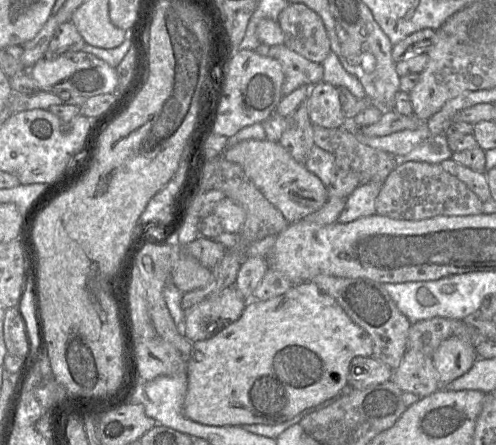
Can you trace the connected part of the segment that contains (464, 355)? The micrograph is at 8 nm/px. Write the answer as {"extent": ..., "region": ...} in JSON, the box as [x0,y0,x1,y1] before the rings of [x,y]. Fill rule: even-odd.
{"extent":[432,336,477,387],"region":[[[454,336],[442,341],[432,354],[440,387],[469,371],[477,358],[475,347],[465,339]]]}

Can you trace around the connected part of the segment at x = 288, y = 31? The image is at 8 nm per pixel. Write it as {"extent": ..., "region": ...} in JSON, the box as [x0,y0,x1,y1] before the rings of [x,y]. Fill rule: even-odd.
{"extent":[279,3,331,64],"region":[[[289,3],[279,16],[284,45],[309,61],[321,64],[331,52],[321,17],[302,3]]]}

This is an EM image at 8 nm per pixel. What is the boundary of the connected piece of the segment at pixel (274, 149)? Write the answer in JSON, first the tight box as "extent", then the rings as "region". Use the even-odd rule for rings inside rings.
{"extent":[223,140,328,223],"region":[[[243,140],[223,151],[225,159],[239,164],[248,178],[287,219],[294,223],[318,211],[328,201],[327,187],[321,179],[297,162],[279,142]]]}

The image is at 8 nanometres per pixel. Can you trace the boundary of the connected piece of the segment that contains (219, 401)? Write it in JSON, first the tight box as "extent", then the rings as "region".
{"extent":[183,281,372,426],"region":[[[311,281],[295,284],[280,296],[249,300],[239,319],[213,337],[192,343],[183,412],[190,420],[209,426],[280,424],[335,396],[348,384],[351,360],[372,355],[369,334],[351,320],[333,297]]]}

